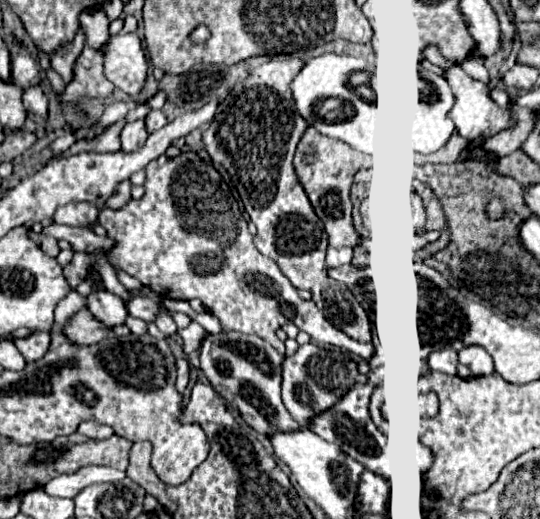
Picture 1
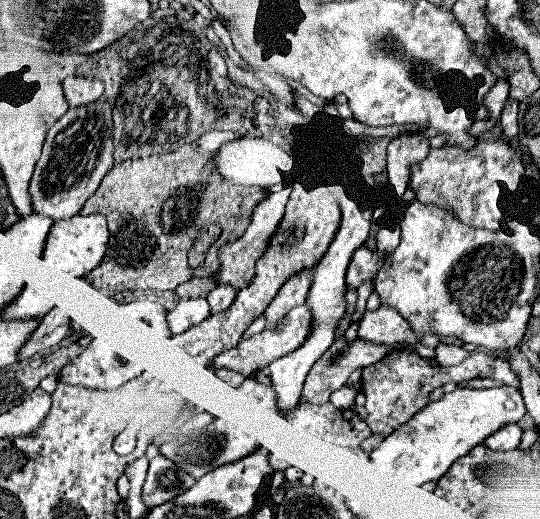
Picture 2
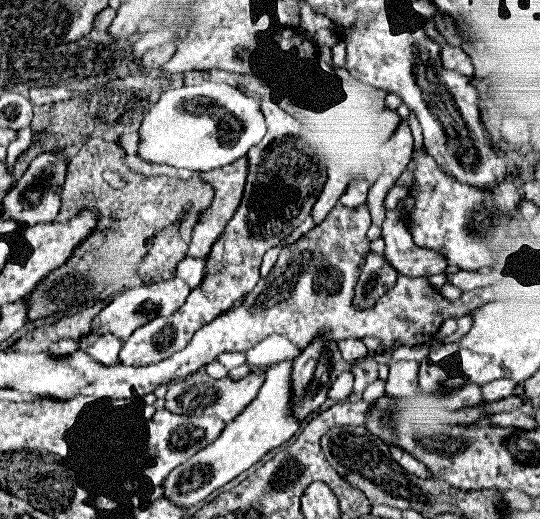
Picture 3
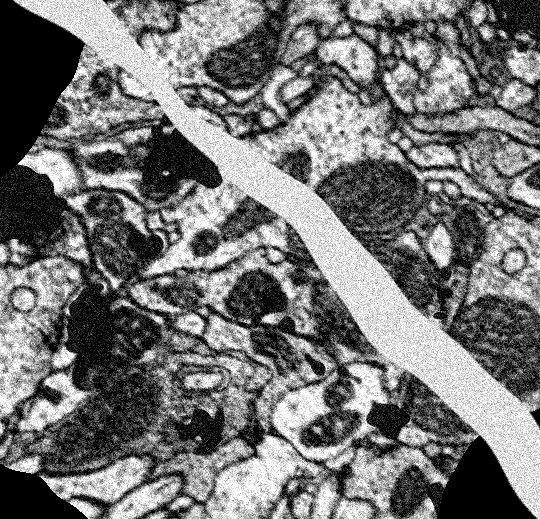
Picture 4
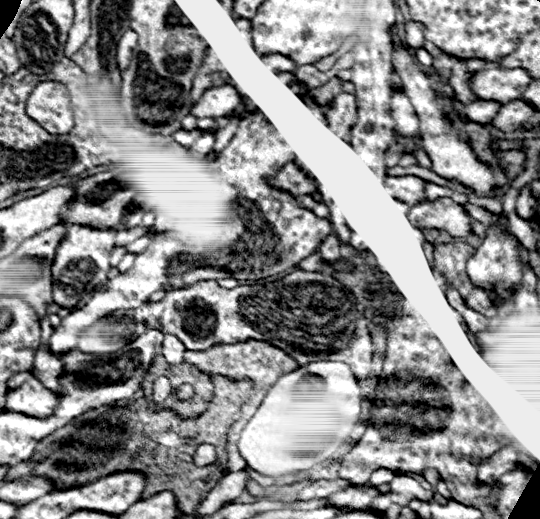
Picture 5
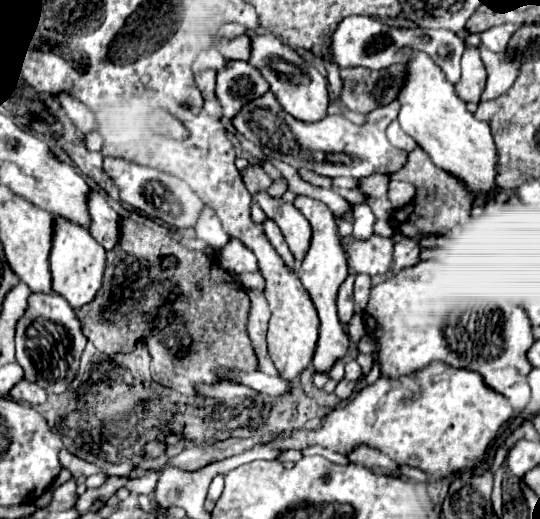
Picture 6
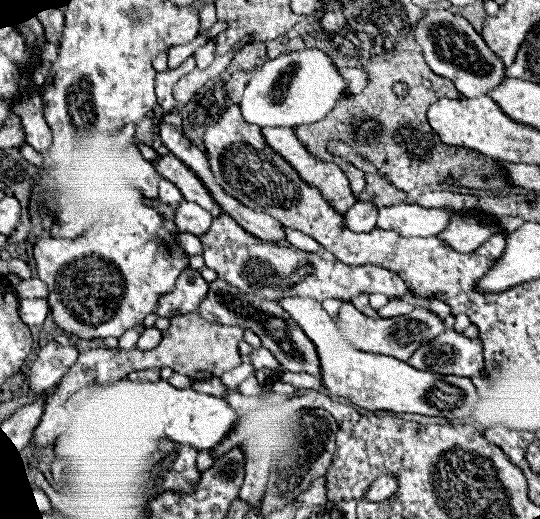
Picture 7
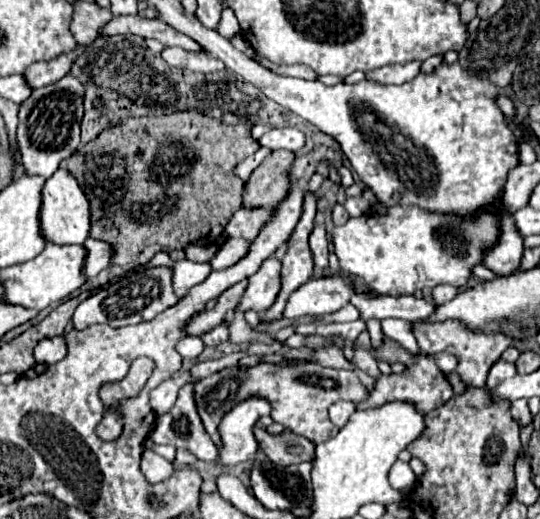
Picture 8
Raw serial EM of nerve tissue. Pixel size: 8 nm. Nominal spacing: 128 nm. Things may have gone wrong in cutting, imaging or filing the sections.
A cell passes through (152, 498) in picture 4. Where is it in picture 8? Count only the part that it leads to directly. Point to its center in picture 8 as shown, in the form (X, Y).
(48, 121)

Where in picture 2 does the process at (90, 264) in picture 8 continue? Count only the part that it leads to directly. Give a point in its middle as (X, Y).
(54, 326)

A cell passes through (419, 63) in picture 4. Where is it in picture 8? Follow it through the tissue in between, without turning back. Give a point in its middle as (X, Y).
(319, 295)

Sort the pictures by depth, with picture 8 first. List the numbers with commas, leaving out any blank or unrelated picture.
8, 6, 2, 7, 3, 5, 1, 4

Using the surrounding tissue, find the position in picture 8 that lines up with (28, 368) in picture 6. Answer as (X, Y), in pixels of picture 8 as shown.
(27, 109)

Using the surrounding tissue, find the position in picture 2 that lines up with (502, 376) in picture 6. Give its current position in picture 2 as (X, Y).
(526, 248)

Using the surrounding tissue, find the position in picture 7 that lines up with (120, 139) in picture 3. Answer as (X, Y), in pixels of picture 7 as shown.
(386, 60)

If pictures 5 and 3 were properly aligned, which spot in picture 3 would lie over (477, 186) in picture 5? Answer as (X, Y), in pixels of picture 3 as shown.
(435, 106)

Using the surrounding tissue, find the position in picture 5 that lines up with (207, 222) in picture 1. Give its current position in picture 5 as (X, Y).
(251, 245)

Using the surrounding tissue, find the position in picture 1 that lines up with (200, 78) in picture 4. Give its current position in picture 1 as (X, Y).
(179, 391)

